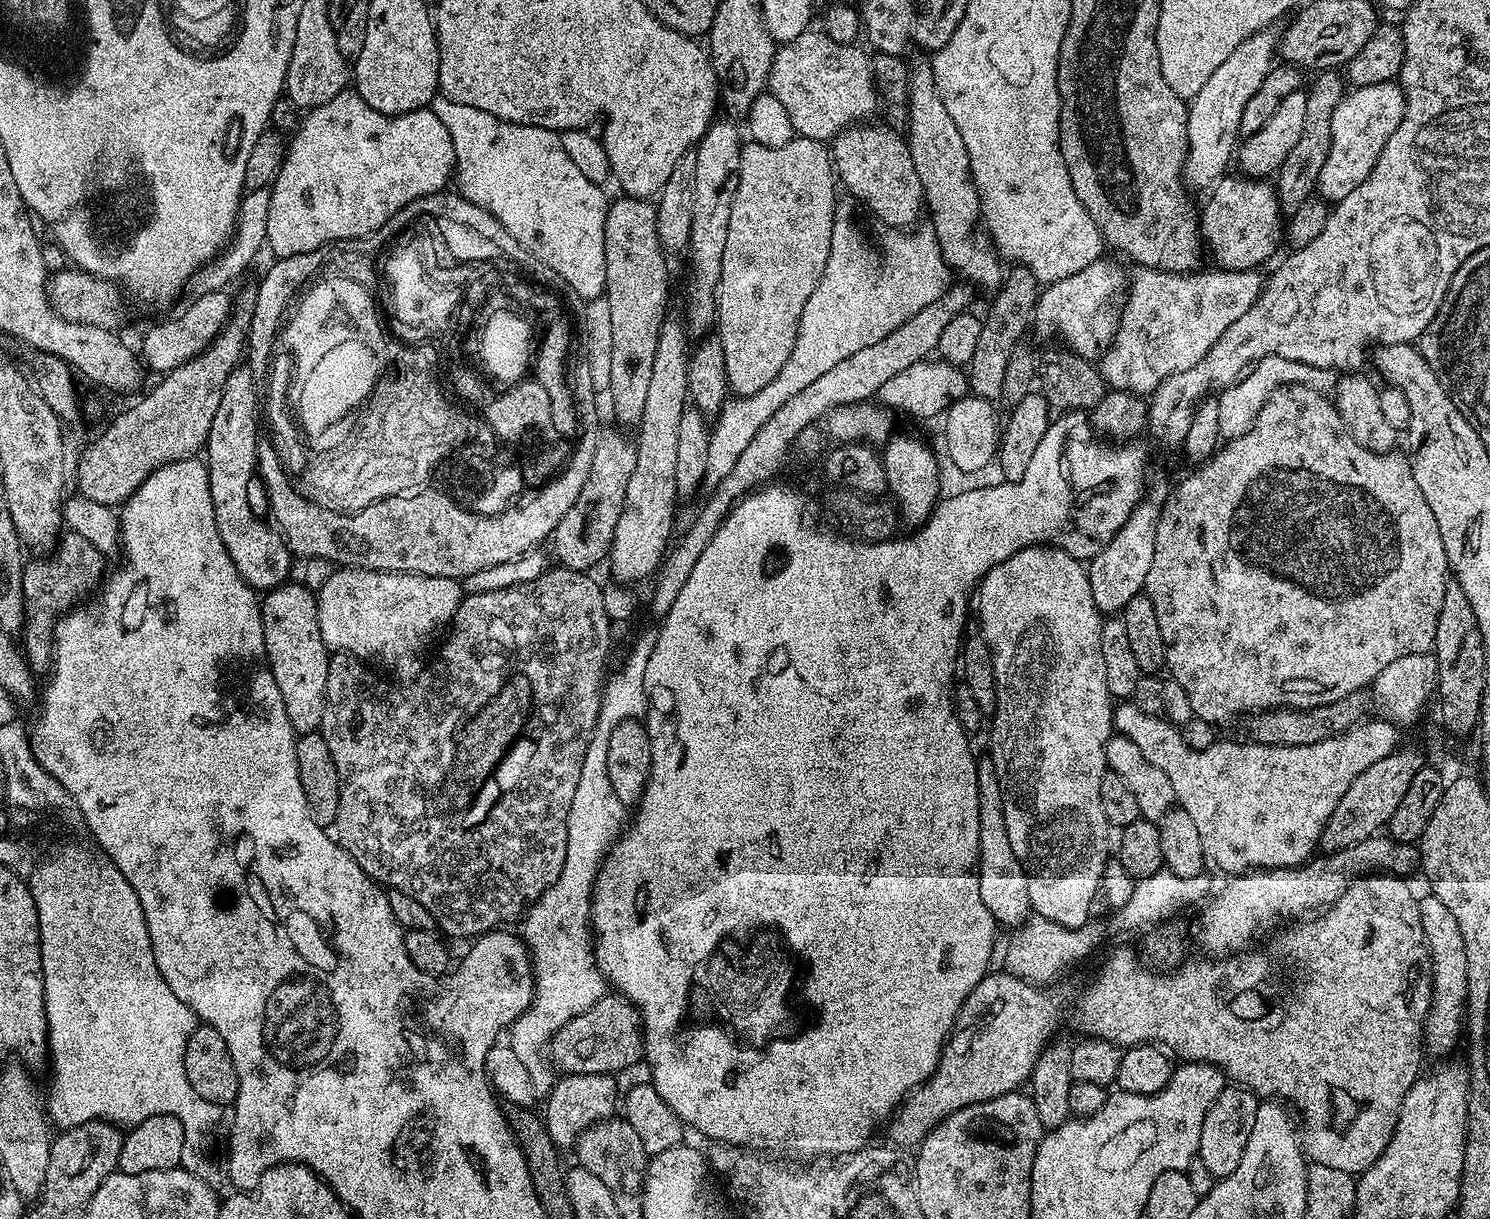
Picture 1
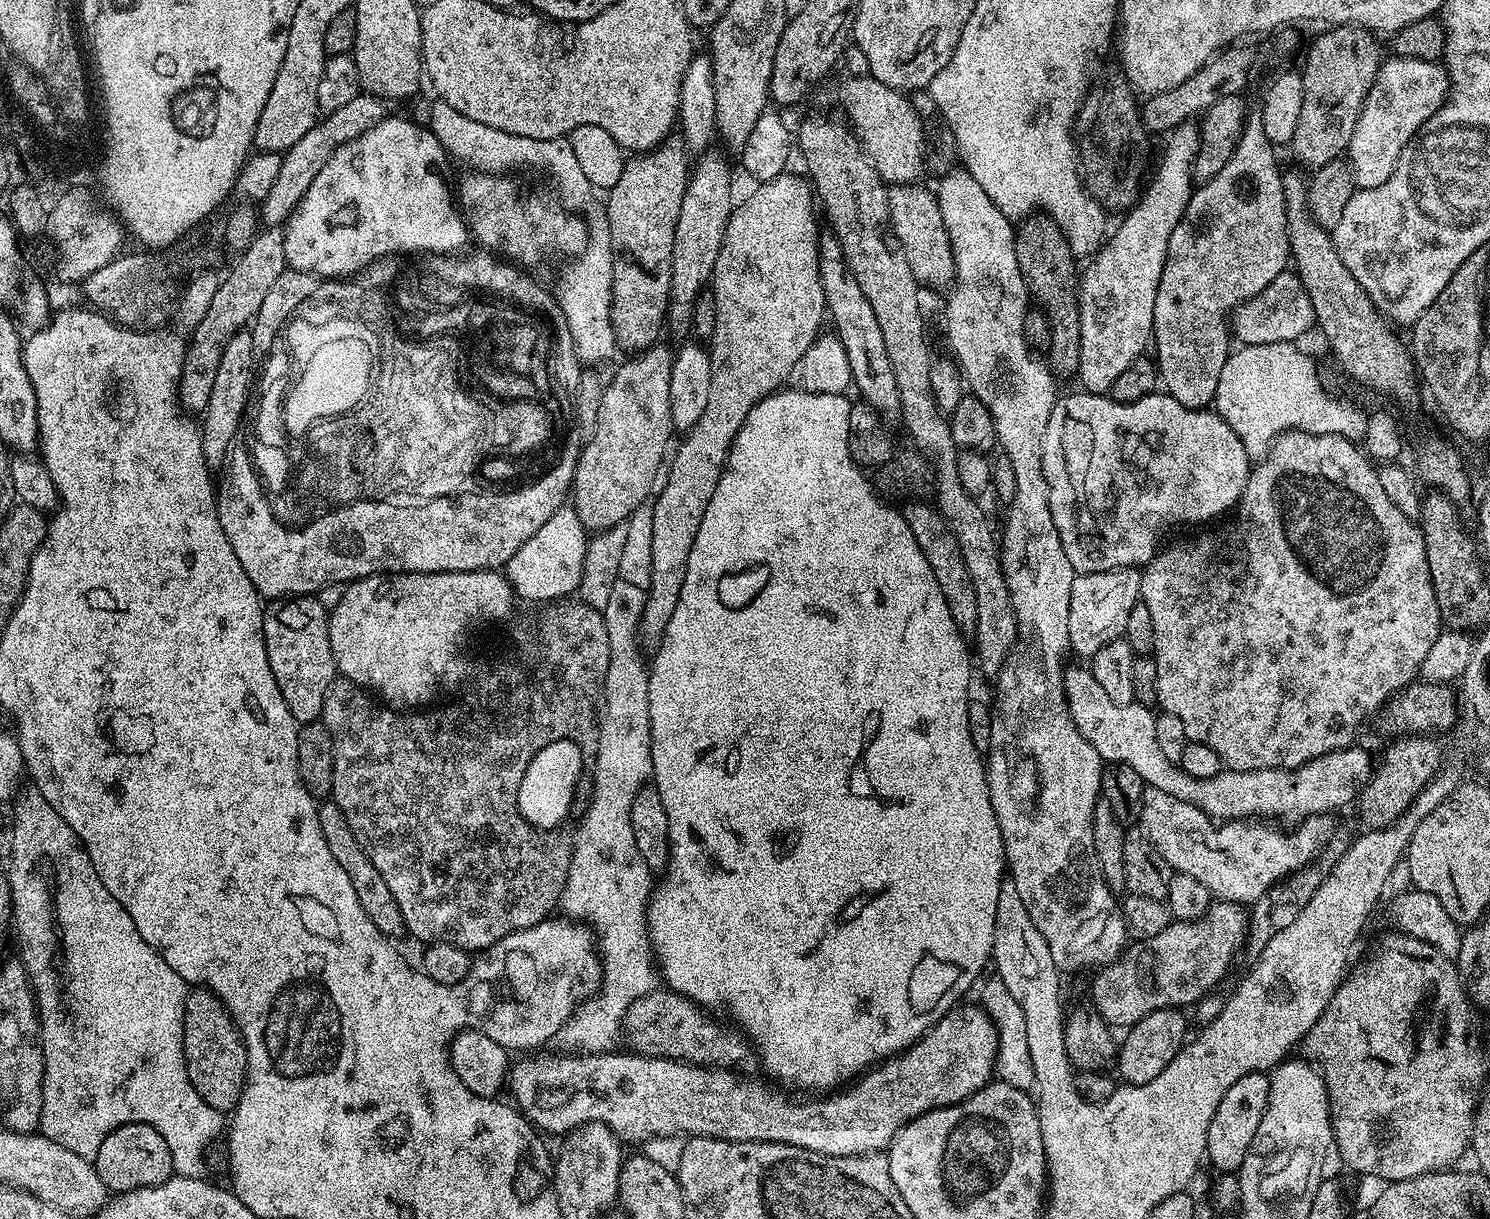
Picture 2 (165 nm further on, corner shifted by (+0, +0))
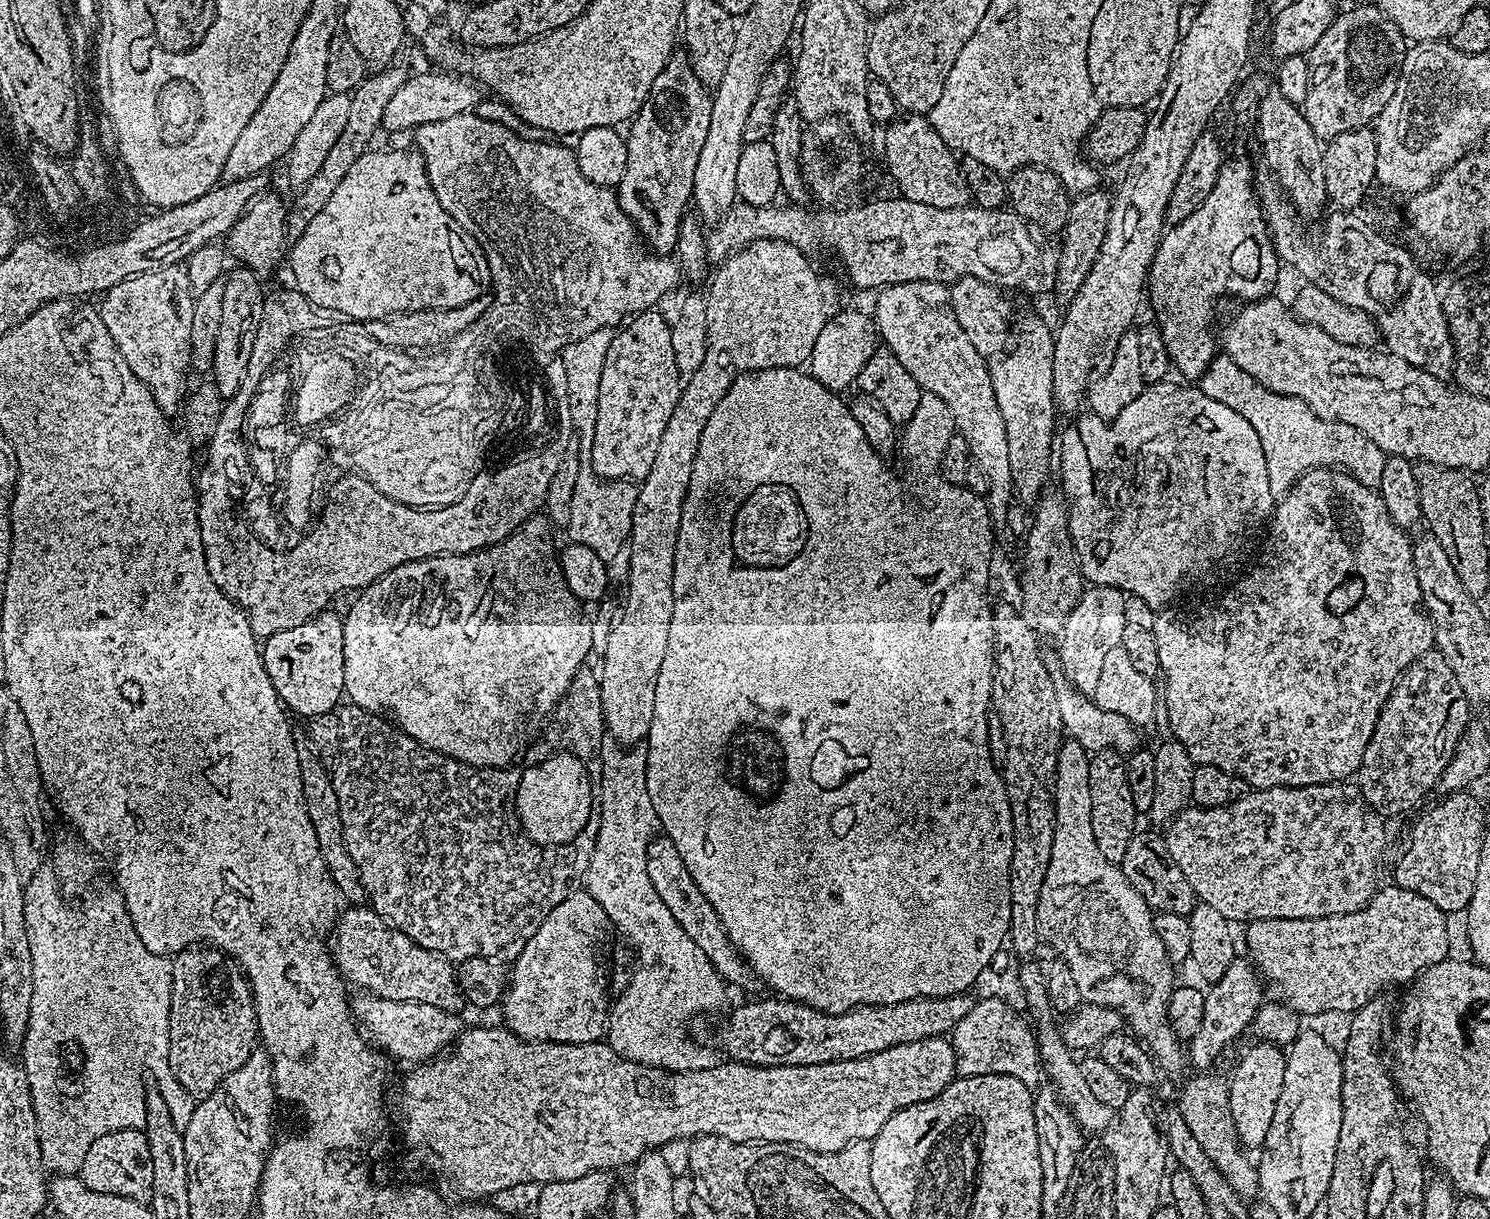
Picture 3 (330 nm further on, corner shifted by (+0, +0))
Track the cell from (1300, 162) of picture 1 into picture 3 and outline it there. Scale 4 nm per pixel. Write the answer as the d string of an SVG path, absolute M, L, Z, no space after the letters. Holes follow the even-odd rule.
M1364 2L1349 12L1341 11L1330 30L1326 30L1322 38L1318 38L1318 42L1306 56L1312 77L1302 111L1306 122L1310 122L1310 130L1314 130L1321 141L1327 142L1338 134L1346 134L1346 130L1369 127L1382 114L1386 102L1390 102L1390 98L1394 96L1405 51L1406 38L1398 30L1396 23L1372 3Z

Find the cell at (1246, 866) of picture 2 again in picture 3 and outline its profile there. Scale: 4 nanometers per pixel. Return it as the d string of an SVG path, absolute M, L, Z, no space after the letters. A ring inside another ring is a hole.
M1333 782L1331 784L1311 784L1305 788L1262 788L1249 791L1239 800L1225 808L1198 808L1189 806L1171 821L1166 828L1166 839L1170 858L1178 862L1186 882L1194 890L1197 901L1214 906L1228 921L1251 922L1253 920L1313 920L1323 916L1345 916L1351 912L1361 912L1378 891L1376 879L1380 876L1380 859L1384 856L1384 824L1380 813L1374 812L1365 802L1359 787L1352 782Z

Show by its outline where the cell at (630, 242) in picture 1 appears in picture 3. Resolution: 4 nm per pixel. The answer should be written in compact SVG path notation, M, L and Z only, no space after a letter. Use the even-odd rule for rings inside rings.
M674 54L668 59L662 74L654 78L648 101L630 121L630 127L627 129L629 132L626 132L626 168L618 187L618 199L620 209L628 215L639 239L647 247L649 244L653 253L668 254L676 247L676 240L680 237L680 224L692 204L694 170L698 167L698 158L702 154L702 146L706 143L706 134L710 131L711 109L712 92L701 82L698 74L694 74L691 60L687 55Z

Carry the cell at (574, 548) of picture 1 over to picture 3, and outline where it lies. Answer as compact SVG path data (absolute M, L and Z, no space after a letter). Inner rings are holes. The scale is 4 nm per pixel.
M660 310L633 315L620 330L613 335L608 348L602 386L598 388L598 422L594 438L590 441L591 471L601 480L642 482L650 474L654 458L658 458L662 434L666 434L666 426L680 401L682 377L674 358L674 345L670 343L672 326L669 317L664 317Z

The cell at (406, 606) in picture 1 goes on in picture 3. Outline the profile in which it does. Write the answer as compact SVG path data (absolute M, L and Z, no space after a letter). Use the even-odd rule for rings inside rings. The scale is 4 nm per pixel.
M537 514L531 516L520 529L513 532L502 542L498 542L489 548L483 548L477 552L470 554L462 554L461 556L432 556L428 560L409 560L407 564L398 566L394 570L390 570L384 576L379 576L376 581L369 584L363 589L361 597L354 605L354 610L348 616L343 617L344 621L344 690L347 699L351 703L356 704L359 708L365 708L367 712L375 712L377 714L389 714L392 712L391 719L394 721L395 727L407 736L416 738L420 743L432 744L433 747L443 748L444 751L453 752L456 756L461 756L461 759L469 759L476 764L500 764L508 760L510 753L516 749L517 742L522 734L533 731L536 728L535 724L540 724L548 715L557 711L558 705L565 696L568 695L568 690L571 688L574 678L585 667L584 659L592 652L592 644L594 645L594 637L592 635L593 621L587 620L584 617L585 609L582 607L581 601L576 599L576 596L568 589L568 583L564 581L564 572L560 569L560 562L557 553L552 553L552 532L553 525L549 523L543 515Z

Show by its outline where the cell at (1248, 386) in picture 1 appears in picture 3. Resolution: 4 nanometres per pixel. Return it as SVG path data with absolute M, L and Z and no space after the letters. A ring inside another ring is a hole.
M1218 354L1212 360L1200 377L1198 387L1206 398L1214 398L1214 402L1222 402L1222 406L1238 410L1238 414L1254 426L1254 434L1258 434L1258 442L1262 442L1262 454L1266 454L1273 497L1285 496L1296 485L1298 478L1302 478L1302 474L1315 468L1333 466L1348 472L1368 488L1379 489L1386 454L1374 446L1370 438L1349 424L1323 420L1310 410L1306 402L1294 396L1283 396L1260 384L1227 354Z

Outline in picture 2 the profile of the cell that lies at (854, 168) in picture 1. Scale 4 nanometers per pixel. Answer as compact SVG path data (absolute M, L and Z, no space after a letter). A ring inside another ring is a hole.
M923 183L894 184L888 189L888 209L892 233L902 246L902 254L906 254L906 262L910 266L910 274L914 274L916 283L928 288L953 287L956 280L954 266L954 250L950 246L950 234L946 230L946 222L942 218L940 204L936 201L936 193L930 187L923 188Z

